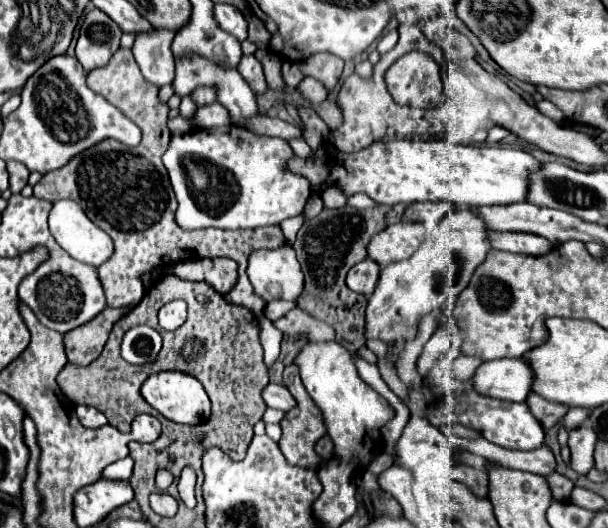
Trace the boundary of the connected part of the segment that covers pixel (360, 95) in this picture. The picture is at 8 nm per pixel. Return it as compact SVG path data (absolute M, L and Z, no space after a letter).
M400 25L398 33L400 33L400 39L398 39L396 47L390 53L382 55L382 59L374 67L374 77L370 81L366 81L366 79L362 79L358 75L350 75L342 83L342 89L338 93L338 105L342 107L344 123L336 131L330 133L330 143L342 153L356 153L356 151L372 145L374 141L382 141L386 137L390 137L390 139L392 137L402 139L402 135L404 137L412 137L412 135L418 135L418 137L422 137L422 135L442 137L446 133L446 123L438 117L438 111L402 107L396 101L392 101L392 95L386 89L384 73L402 55L406 55L410 51L424 51L428 55L440 55L438 45L430 43L416 25Z

